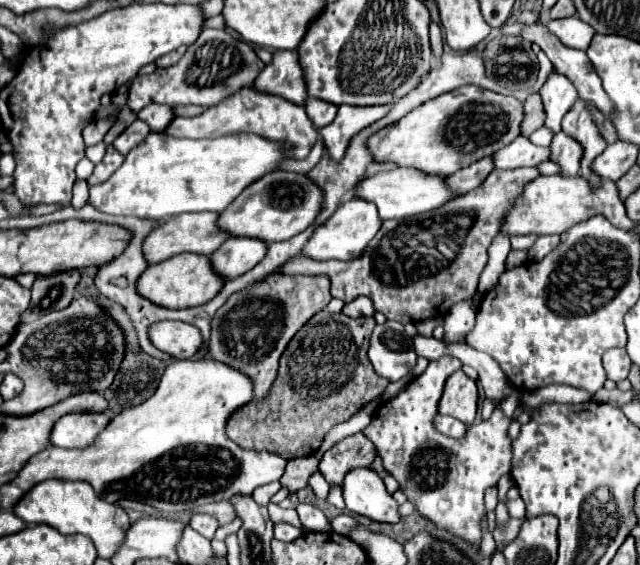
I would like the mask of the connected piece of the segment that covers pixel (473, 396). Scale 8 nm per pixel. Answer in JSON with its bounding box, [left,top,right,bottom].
[439,370,477,424]

